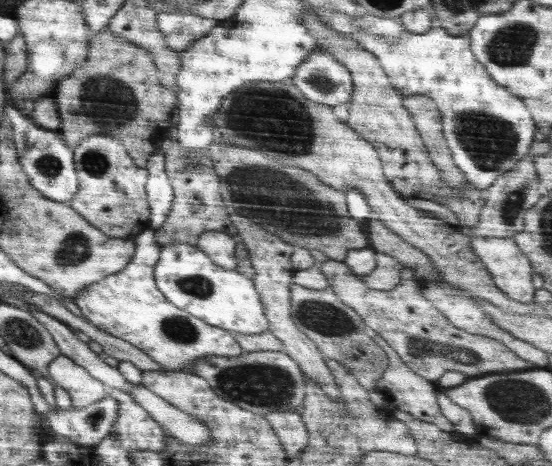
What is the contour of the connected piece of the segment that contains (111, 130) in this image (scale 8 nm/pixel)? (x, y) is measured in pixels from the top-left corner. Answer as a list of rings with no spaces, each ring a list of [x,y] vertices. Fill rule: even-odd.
[[[104,30],[91,37],[88,60],[78,69],[61,79],[54,91],[61,122],[59,134],[72,149],[92,135],[114,137],[144,168],[157,151],[153,143],[168,135],[167,119],[176,96],[175,91],[162,85],[153,53]]]

